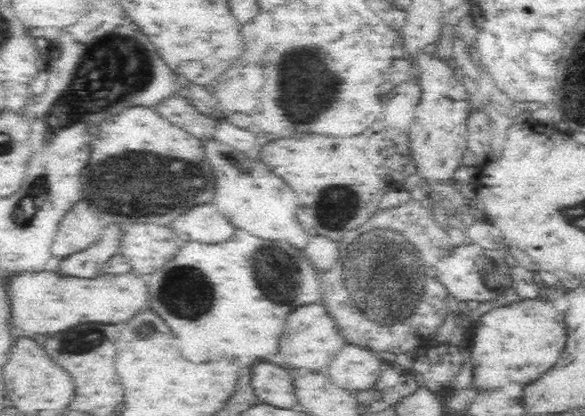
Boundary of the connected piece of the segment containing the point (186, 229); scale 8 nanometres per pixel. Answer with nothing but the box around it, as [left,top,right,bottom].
[172,206,234,244]

